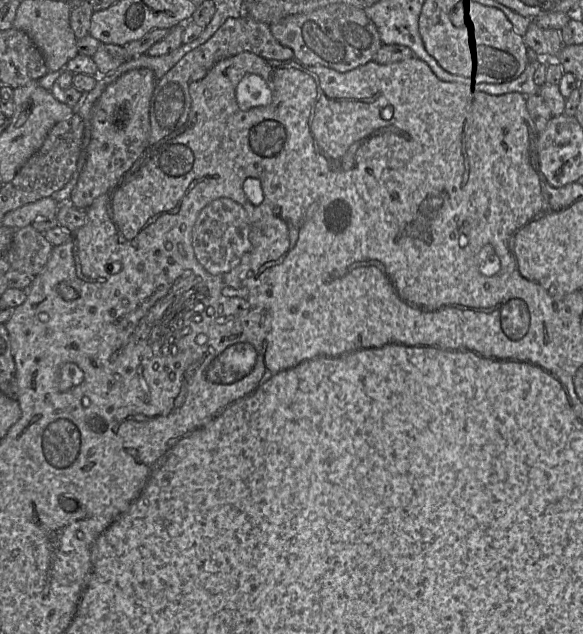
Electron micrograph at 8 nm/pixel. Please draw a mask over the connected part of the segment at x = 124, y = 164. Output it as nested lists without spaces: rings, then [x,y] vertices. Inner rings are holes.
[[[139,68],[126,72],[106,87],[91,111],[91,140],[83,170],[71,192],[69,203],[79,209],[87,209],[95,199],[112,188],[127,172],[148,146],[150,135],[149,107],[157,80],[154,72]]]

